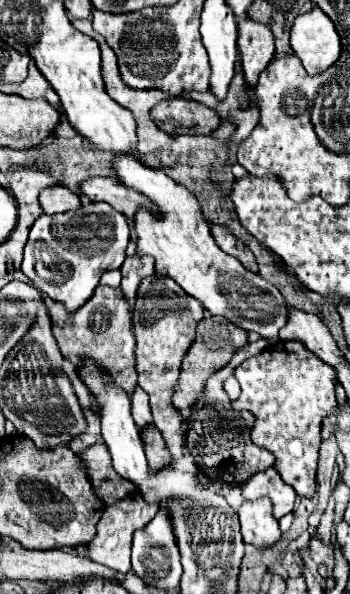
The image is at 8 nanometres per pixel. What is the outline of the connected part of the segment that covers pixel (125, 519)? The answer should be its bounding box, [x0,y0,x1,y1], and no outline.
[79,493,159,575]

